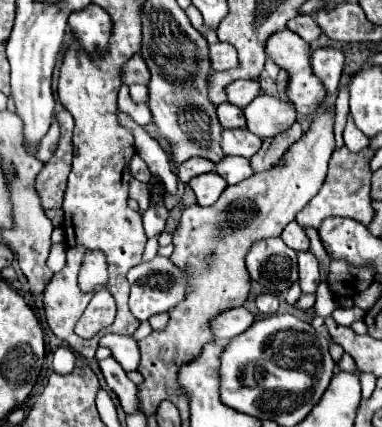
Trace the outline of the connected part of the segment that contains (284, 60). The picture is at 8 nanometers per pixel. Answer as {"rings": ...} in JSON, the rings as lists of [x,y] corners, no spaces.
{"rings":[[[284,28],[276,34],[270,36],[268,44],[266,44],[266,54],[280,66],[288,72],[290,76],[290,82],[288,82],[288,88],[286,88],[286,94],[290,98],[290,102],[294,104],[296,112],[302,114],[302,116],[308,116],[308,114],[314,114],[320,104],[324,102],[326,98],[326,90],[324,90],[324,84],[312,74],[312,68],[310,68],[310,44],[300,40],[300,36],[296,36],[296,32]]]}

